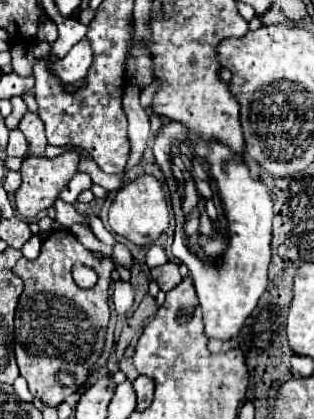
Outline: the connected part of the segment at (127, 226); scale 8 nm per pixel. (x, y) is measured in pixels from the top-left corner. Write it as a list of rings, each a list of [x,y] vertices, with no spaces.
[[[143,174],[129,184],[125,184],[109,206],[109,226],[111,232],[127,238],[133,244],[149,246],[153,244],[169,226],[169,206],[161,182],[155,176]]]

